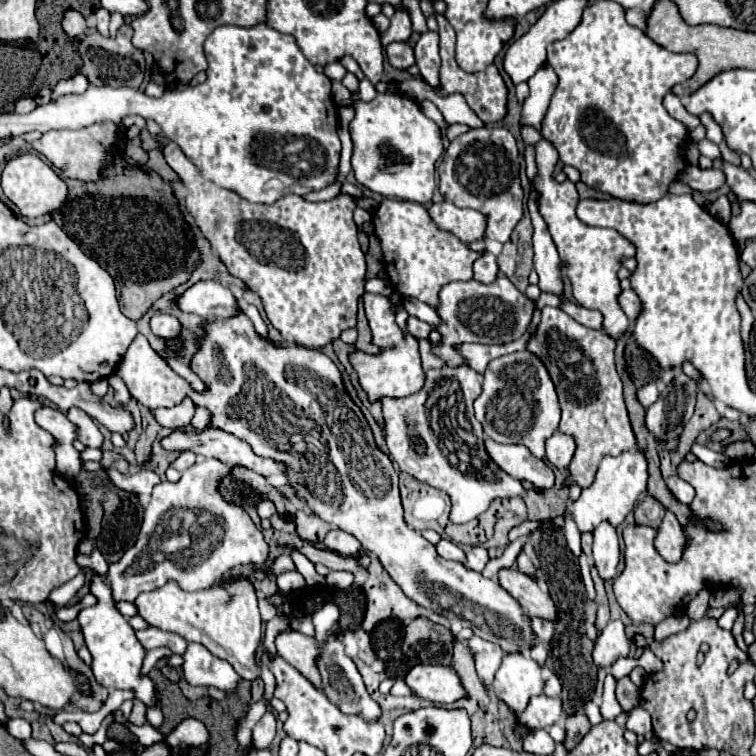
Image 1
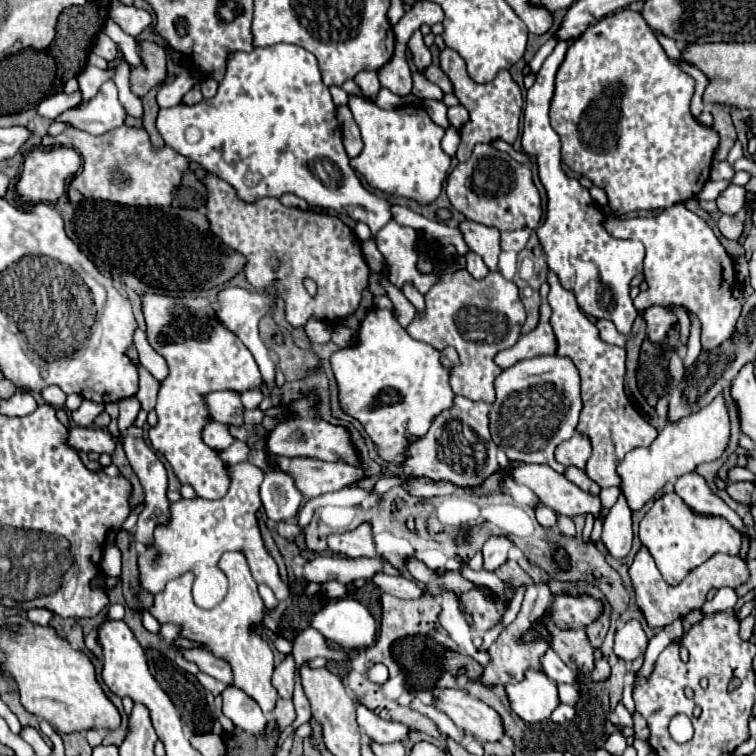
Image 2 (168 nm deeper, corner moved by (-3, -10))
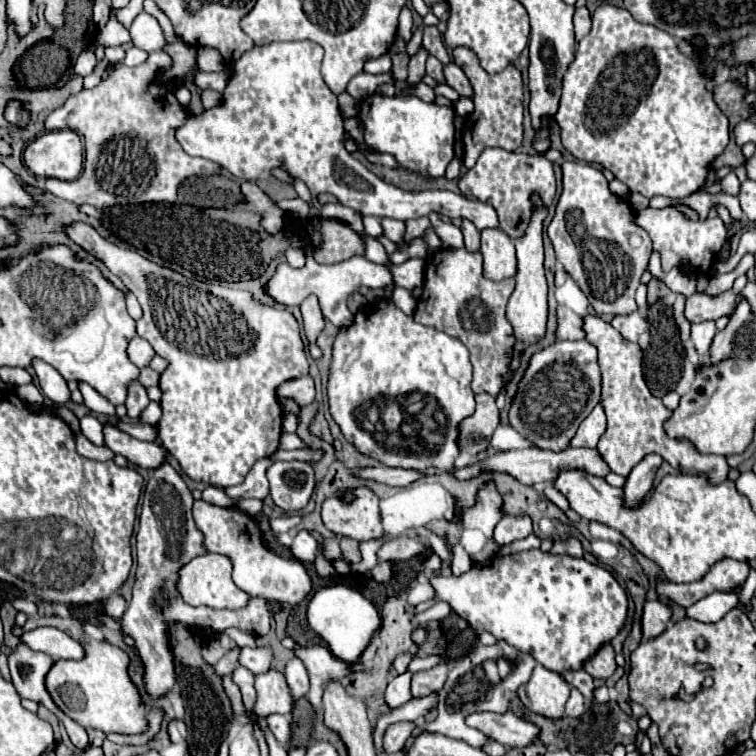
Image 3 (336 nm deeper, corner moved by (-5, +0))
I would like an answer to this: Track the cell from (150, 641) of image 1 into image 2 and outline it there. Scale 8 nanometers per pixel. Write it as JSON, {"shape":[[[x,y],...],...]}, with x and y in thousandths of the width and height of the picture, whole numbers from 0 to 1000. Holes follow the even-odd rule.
{"shape":[[[253,858],[253,861],[239,861],[250,874],[258,874],[269,890],[290,898],[290,901],[298,901],[298,903],[306,903],[308,901],[308,888],[306,888],[306,880],[303,874],[276,864],[276,861],[266,861],[266,858]]]}

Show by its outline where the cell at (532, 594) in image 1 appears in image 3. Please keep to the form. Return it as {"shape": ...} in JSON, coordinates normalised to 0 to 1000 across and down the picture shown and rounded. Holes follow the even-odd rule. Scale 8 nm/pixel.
{"shape":[[[795,853],[795,858],[779,874],[774,874],[774,888],[790,898],[803,898],[806,893],[811,893],[813,882],[816,877],[808,853]]]}

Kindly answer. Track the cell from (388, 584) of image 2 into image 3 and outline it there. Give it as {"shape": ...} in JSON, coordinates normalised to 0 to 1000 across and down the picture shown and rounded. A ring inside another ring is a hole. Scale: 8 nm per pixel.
{"shape":[[[713,726],[679,737],[649,737],[628,745],[610,763],[575,758],[560,758],[560,763],[573,774],[578,792],[591,795],[631,840],[647,835],[737,890],[769,885],[800,848],[813,843],[829,813],[827,779],[803,753]]]}

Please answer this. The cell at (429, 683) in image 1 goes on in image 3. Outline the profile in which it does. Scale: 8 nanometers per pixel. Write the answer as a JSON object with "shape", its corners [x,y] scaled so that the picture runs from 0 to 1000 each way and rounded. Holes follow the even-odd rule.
{"shape":[[[679,940],[623,943],[620,948],[615,948],[615,956],[626,964],[634,964],[636,970],[647,970],[649,978],[660,980],[668,988],[694,988],[708,980],[713,970],[713,964],[702,954],[684,948]]]}

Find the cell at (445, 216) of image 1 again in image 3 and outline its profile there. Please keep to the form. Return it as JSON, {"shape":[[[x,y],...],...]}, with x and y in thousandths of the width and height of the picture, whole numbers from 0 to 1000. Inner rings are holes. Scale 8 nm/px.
{"shape":[[[636,303],[636,337],[642,345],[642,366],[660,372],[681,364],[681,327],[663,303]]]}

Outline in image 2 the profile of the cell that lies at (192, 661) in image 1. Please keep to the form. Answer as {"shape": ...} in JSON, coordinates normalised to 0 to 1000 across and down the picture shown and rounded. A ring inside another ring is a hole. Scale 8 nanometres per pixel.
{"shape":[[[313,909],[295,914],[295,943],[300,943],[313,962],[340,975],[345,975],[353,962],[353,951],[348,940],[343,940],[343,933],[335,925],[327,925]]]}

